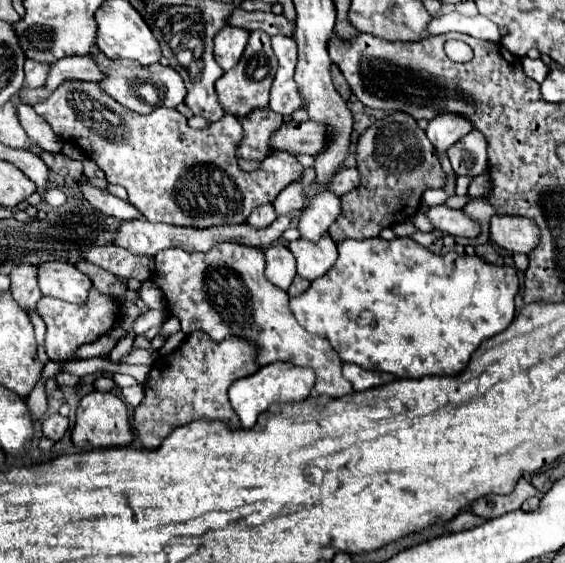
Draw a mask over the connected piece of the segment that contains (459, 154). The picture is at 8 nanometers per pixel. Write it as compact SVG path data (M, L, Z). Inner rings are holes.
M473 129L447 149L447 157L457 175L481 175L487 169L487 141Z

